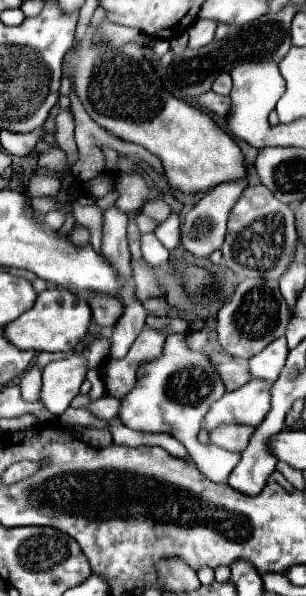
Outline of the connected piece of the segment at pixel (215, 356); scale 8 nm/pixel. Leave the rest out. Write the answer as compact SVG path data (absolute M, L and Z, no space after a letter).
M209 351L209 357L217 367L217 373L221 375L227 391L235 391L237 387L245 385L251 379L245 359L235 359L225 351Z

